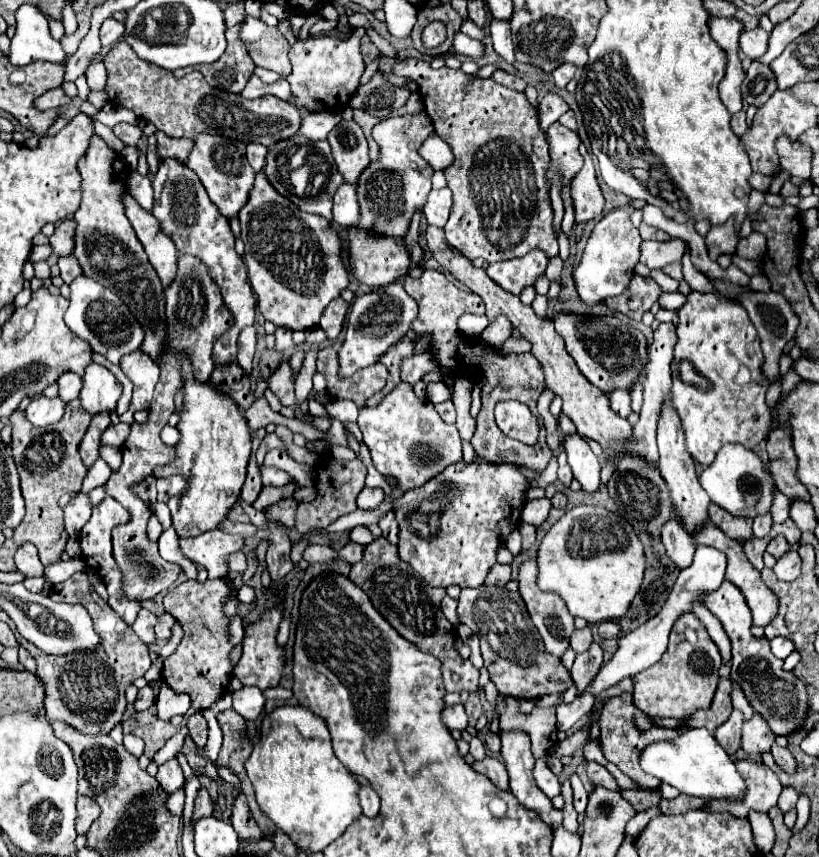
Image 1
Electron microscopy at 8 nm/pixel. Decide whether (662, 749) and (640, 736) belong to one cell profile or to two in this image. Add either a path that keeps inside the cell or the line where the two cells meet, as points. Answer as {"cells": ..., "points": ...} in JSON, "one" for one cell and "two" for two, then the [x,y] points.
{"cells":"two","points":[[642,769],[639,766],[638,757],[643,748],[655,743],[657,740],[675,739],[678,734]]}

